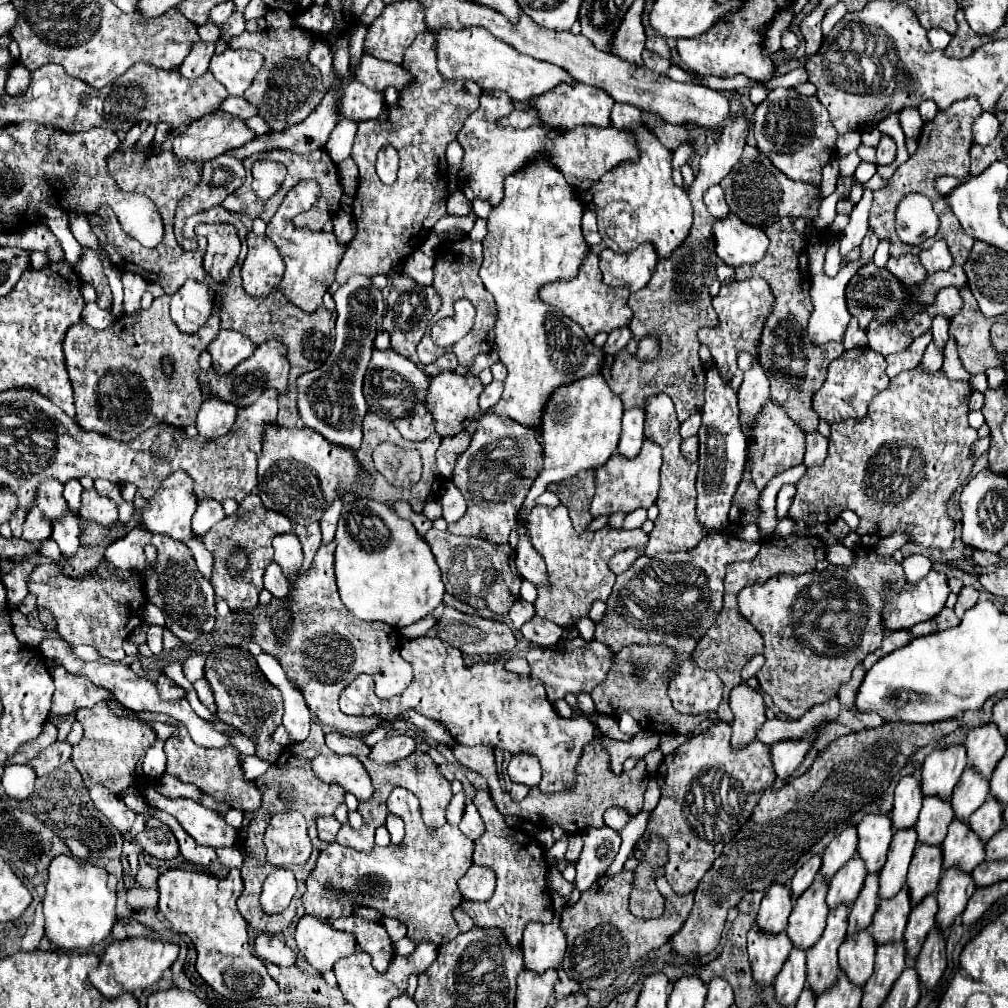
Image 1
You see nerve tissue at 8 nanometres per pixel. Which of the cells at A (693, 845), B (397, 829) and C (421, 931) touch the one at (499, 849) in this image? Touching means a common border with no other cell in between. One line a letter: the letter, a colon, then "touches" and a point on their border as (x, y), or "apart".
A: apart
B: apart
C: touches (454, 917)

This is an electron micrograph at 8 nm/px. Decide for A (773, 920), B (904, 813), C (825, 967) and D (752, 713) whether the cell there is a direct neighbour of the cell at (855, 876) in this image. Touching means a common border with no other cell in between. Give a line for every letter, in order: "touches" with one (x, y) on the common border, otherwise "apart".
A: apart
B: apart
C: touches (839, 906)
D: apart

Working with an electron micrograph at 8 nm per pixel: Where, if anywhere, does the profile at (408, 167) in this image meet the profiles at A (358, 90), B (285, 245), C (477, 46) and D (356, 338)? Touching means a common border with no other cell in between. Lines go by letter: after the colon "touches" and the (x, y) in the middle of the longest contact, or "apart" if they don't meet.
A: touches (373, 118)
B: touches (340, 261)
C: touches (442, 75)
D: touches (356, 274)

